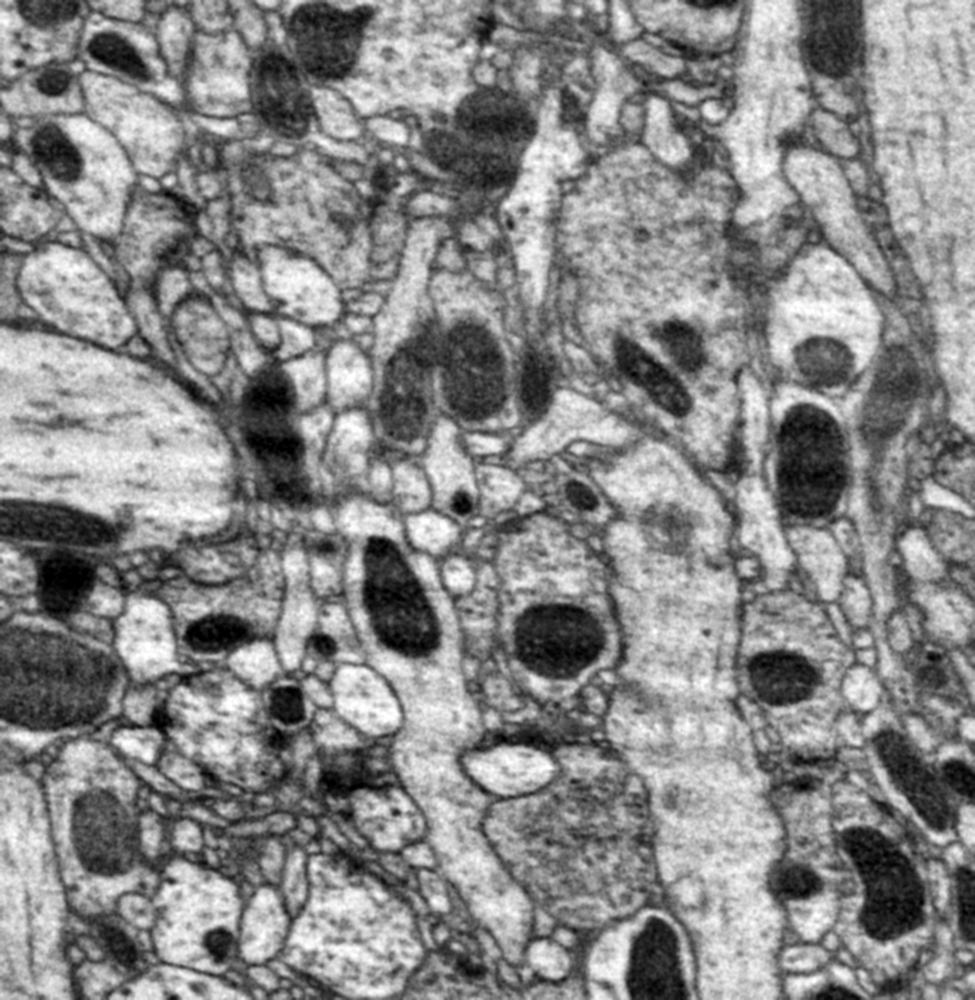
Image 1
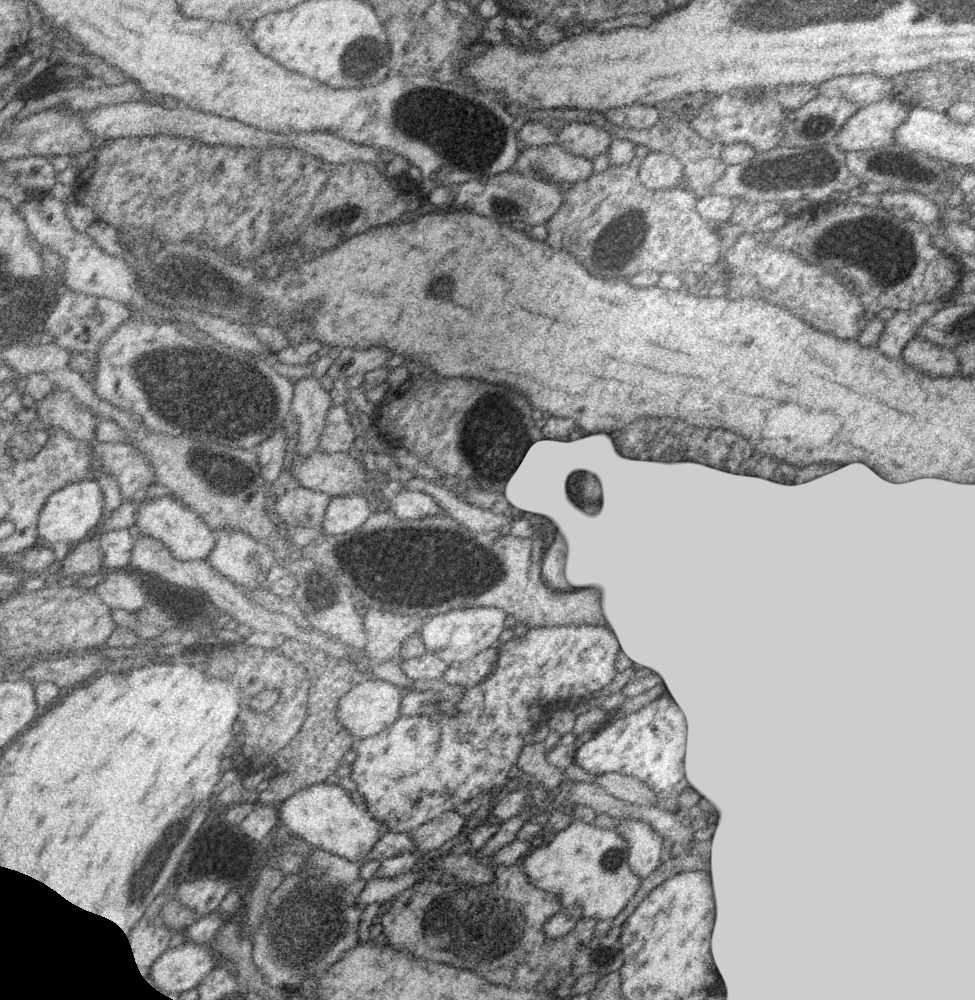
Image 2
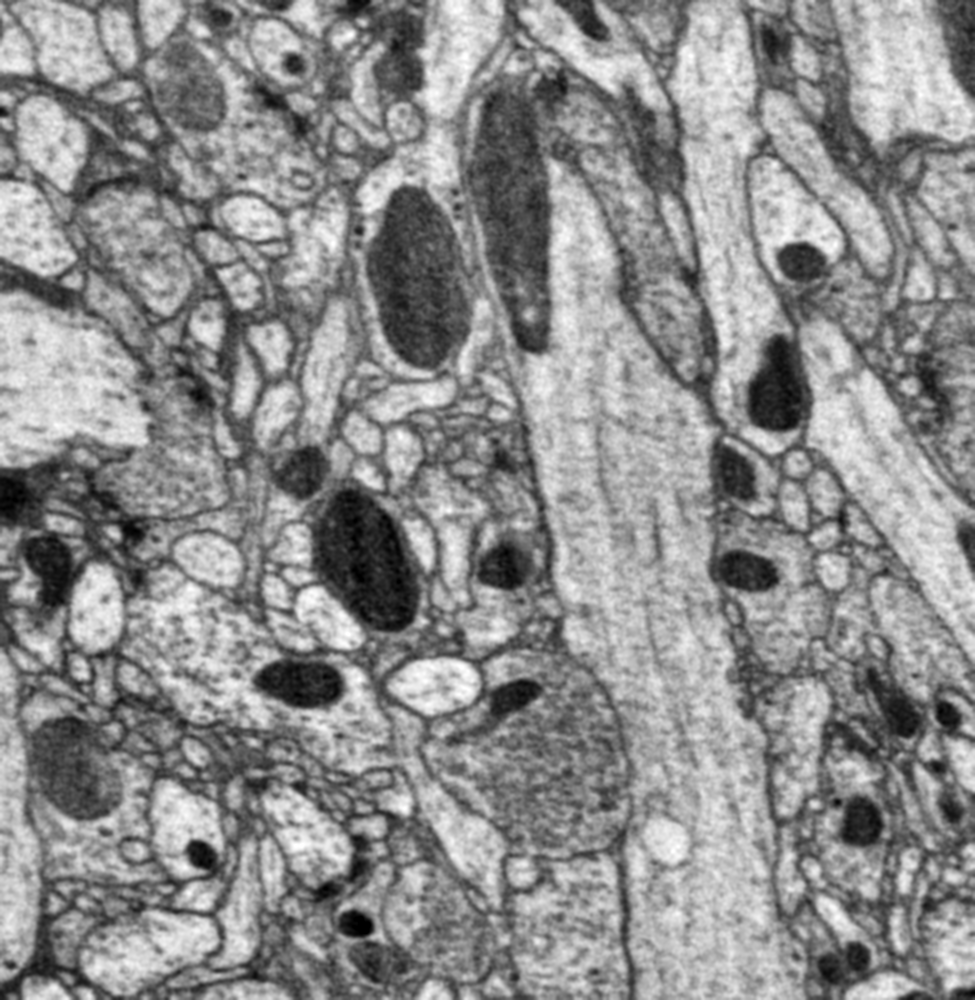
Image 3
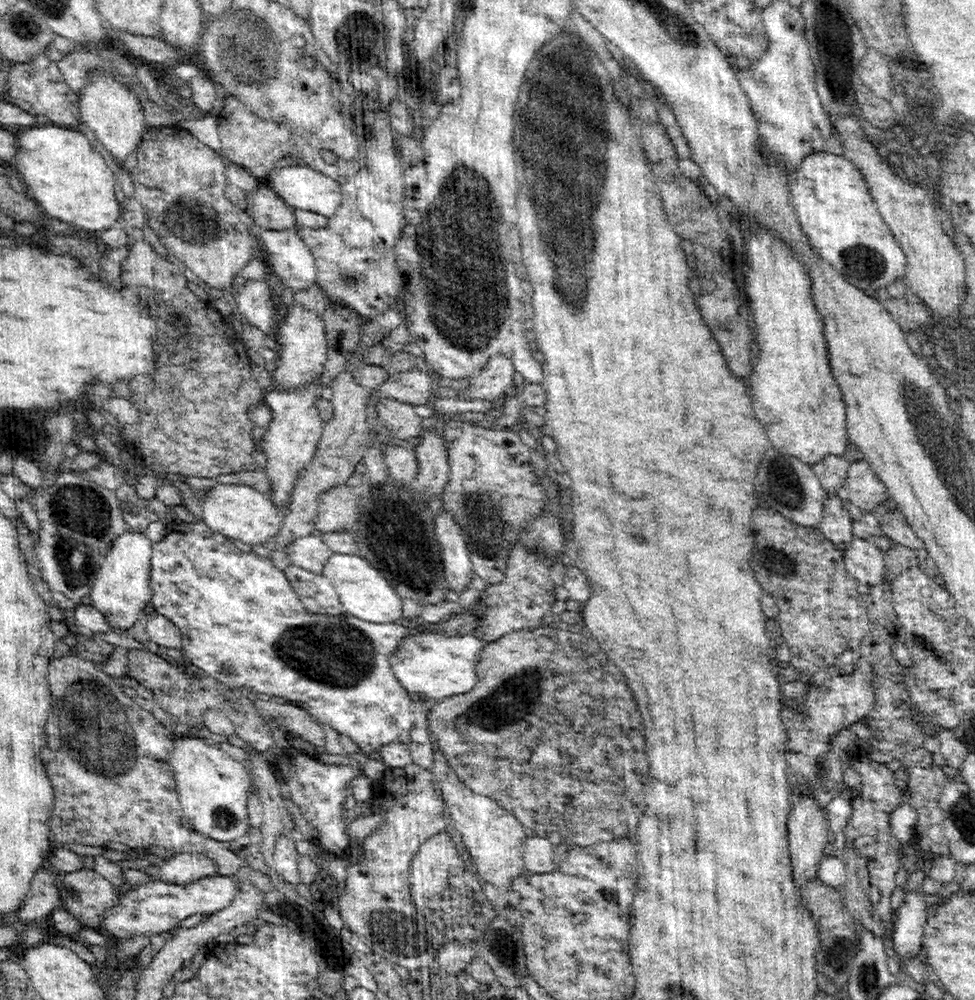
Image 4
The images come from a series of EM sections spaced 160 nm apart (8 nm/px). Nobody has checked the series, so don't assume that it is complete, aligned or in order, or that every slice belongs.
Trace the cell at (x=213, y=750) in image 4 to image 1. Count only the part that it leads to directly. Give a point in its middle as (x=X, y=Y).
(x=200, y=911)

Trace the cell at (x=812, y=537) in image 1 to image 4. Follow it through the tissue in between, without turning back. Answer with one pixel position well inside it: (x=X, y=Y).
(x=837, y=527)

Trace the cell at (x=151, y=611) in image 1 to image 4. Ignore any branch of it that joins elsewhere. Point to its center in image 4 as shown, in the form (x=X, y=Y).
(x=120, y=591)

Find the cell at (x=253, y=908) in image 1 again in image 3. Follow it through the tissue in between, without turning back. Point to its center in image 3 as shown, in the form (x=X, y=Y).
(x=204, y=896)

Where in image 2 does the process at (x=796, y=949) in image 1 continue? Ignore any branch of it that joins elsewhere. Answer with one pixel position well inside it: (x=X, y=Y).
(x=897, y=330)

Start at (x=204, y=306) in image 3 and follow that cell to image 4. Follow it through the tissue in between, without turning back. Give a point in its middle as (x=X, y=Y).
(x=255, y=301)

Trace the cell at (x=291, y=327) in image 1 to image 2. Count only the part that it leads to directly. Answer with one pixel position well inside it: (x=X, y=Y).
(x=118, y=546)

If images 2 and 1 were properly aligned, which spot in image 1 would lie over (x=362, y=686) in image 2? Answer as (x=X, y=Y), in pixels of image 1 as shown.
(x=270, y=632)

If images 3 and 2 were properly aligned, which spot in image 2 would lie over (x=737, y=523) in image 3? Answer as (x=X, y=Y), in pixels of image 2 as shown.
(x=566, y=225)

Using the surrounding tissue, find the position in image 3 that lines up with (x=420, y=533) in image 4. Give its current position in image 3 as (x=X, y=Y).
(x=386, y=558)

